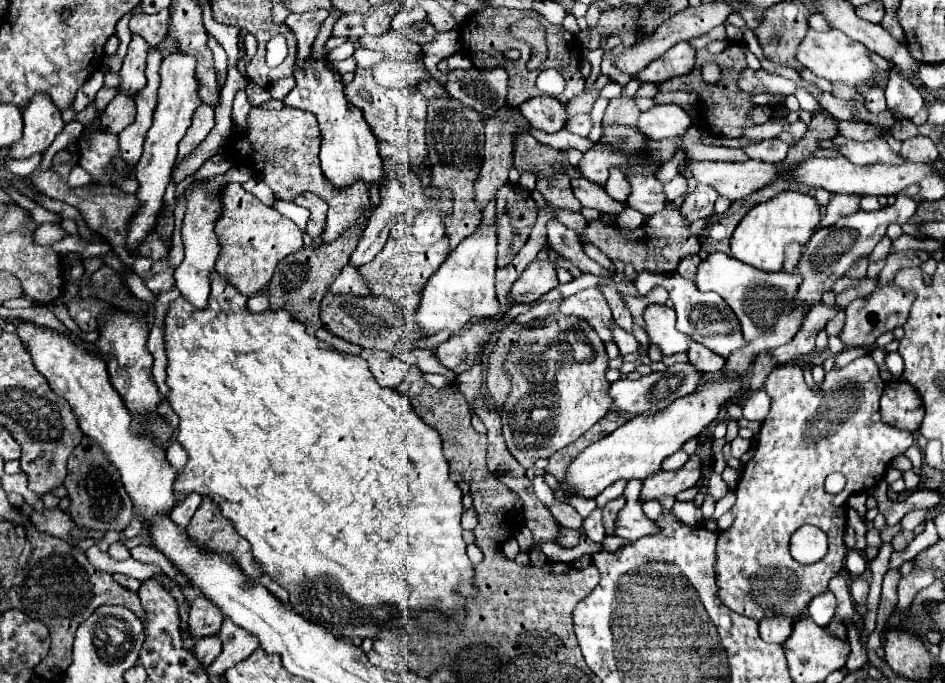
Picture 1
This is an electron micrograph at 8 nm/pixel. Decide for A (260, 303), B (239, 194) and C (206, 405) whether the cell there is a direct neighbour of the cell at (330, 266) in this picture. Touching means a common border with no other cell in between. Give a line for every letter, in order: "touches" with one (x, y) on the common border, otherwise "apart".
A: touches (269, 297)
B: touches (279, 261)
C: touches (295, 318)

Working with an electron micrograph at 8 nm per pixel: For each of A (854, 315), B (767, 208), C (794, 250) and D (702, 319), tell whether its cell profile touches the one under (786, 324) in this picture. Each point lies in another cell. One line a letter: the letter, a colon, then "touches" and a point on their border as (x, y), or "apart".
A: apart
B: touches (753, 265)
C: touches (788, 271)
D: touches (731, 310)

